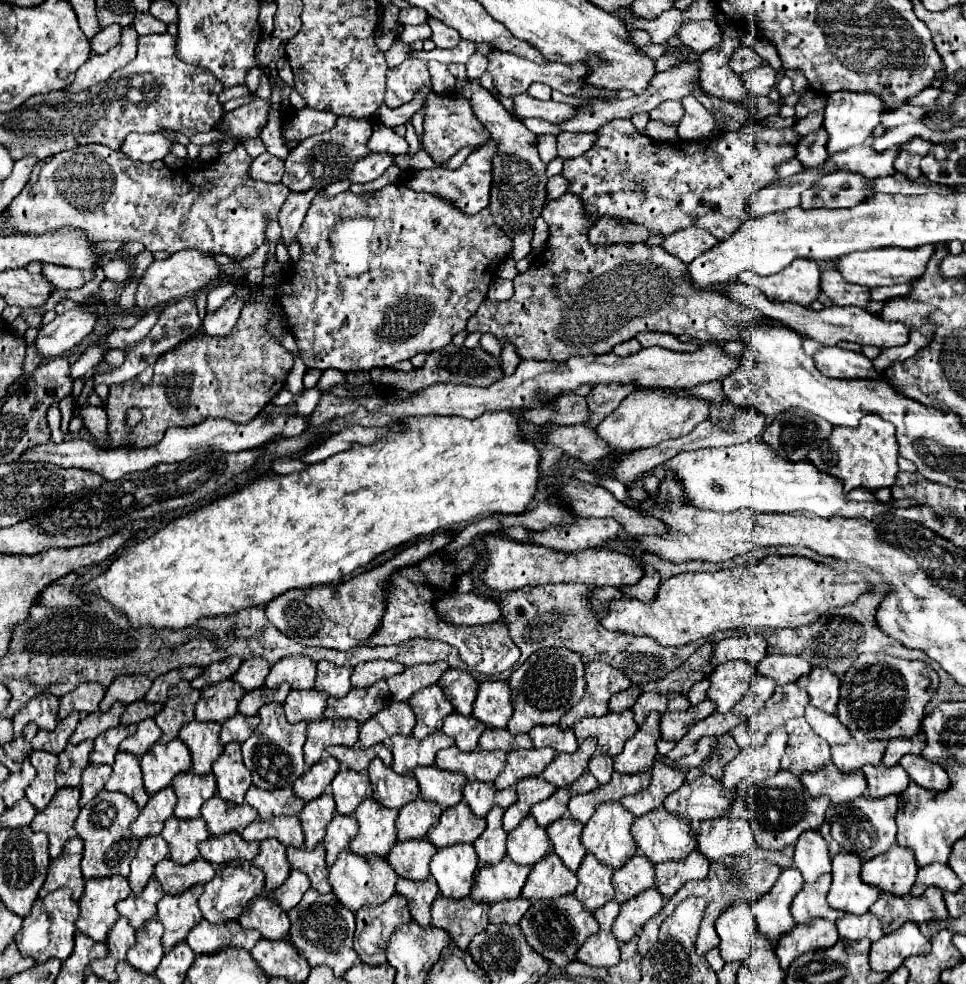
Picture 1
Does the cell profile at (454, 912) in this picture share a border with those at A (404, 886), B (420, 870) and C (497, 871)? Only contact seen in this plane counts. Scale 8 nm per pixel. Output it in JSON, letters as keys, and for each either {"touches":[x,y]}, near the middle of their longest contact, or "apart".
{"A":{"touches":[430,909]},"B":"apart","C":{"touches":[479,901]}}

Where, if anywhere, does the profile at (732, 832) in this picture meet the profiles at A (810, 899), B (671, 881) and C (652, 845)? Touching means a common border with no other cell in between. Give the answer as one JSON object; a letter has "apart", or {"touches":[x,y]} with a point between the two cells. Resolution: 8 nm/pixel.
{"A":"apart","B":{"touches":[700,853]},"C":{"touches":[695,838]}}

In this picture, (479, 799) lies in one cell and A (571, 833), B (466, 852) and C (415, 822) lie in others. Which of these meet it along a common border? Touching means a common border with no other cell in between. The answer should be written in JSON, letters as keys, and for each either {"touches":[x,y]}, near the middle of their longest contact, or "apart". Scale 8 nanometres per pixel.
{"A":"apart","B":"apart","C":"apart"}

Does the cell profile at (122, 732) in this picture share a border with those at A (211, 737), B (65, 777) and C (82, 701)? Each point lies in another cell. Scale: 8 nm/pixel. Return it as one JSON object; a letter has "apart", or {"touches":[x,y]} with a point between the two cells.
{"A":"apart","B":{"touches":[90,751]},"C":"apart"}

